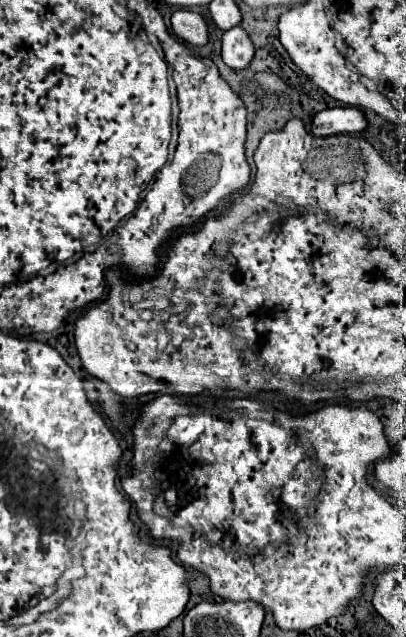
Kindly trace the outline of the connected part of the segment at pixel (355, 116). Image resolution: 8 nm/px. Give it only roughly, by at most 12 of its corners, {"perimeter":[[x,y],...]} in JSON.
{"perimeter":[[324,109],[312,117],[312,133],[328,137],[366,127],[360,109]]}

